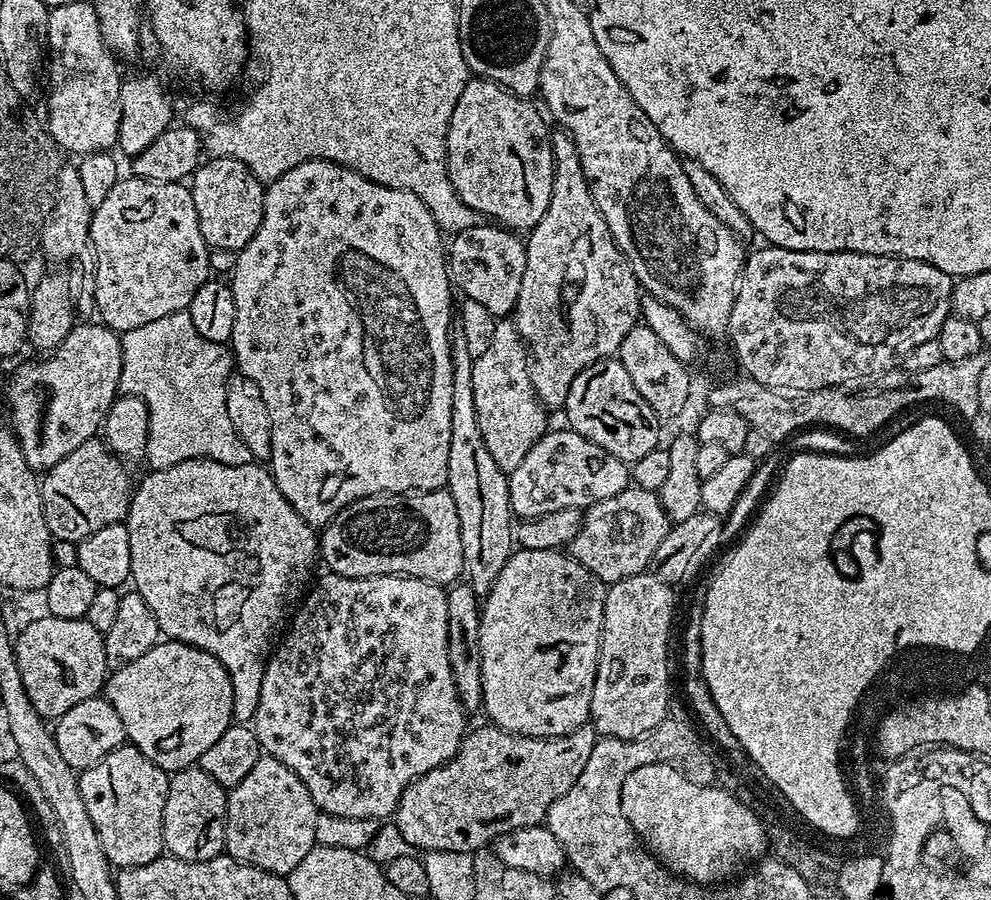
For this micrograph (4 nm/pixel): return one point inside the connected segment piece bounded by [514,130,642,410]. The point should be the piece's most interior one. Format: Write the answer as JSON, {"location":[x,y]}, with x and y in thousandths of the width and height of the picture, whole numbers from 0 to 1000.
{"location":[584,331]}

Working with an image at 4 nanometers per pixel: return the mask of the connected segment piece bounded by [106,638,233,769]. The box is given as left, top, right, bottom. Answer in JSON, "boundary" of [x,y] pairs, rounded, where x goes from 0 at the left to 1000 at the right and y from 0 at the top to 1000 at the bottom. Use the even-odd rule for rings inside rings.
{"boundary":[[[173,709],[166,710],[160,716],[156,716],[151,722],[147,722],[147,727],[143,727],[143,731],[135,731],[135,736],[131,736],[127,740],[116,743],[108,752],[107,769],[161,769],[161,813],[170,813],[170,827],[178,827],[178,850],[183,853],[192,853],[199,848],[200,842],[204,838],[208,838],[208,833],[212,833],[212,829],[216,829],[216,824],[220,824],[220,820],[224,820],[224,816],[230,806],[235,803],[234,798],[234,759],[228,749],[228,744],[215,731],[211,724],[206,724],[202,720],[197,720],[191,716],[185,716],[182,711]]]}

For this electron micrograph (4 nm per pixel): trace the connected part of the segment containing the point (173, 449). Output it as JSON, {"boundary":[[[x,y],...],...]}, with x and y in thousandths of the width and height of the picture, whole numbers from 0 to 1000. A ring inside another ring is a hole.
{"boundary":[[[189,344],[168,349],[159,358],[147,358],[139,367],[121,373],[123,384],[123,420],[121,436],[138,440],[149,452],[149,520],[171,520],[190,511],[219,511],[232,518],[255,514],[252,500],[238,484],[228,453],[230,423],[236,413],[236,397],[227,383],[212,380],[196,367]]]}

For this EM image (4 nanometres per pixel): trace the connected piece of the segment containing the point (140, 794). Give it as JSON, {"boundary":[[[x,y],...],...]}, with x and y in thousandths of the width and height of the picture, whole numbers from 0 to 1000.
{"boundary":[[[126,824],[95,851],[84,854],[80,864],[87,904],[91,904],[91,913],[95,913],[99,931],[103,931],[103,944],[110,961],[121,967],[138,964],[162,951],[166,946],[163,909],[171,859]]]}

